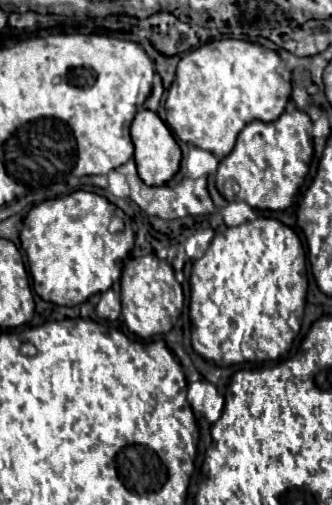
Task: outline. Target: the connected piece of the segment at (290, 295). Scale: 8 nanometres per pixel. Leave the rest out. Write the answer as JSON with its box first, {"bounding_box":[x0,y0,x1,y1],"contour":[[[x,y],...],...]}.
{"bounding_box":[190,218,308,366],"contour":[[[256,218],[218,232],[190,274],[192,348],[218,366],[282,358],[302,324],[308,288],[304,260],[298,234],[272,218]]]}

